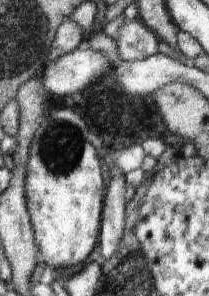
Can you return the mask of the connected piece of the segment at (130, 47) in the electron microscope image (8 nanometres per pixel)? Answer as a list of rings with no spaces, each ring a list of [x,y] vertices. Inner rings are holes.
[[[137,18],[125,20],[115,40],[122,61],[139,61],[158,53],[157,36]]]

